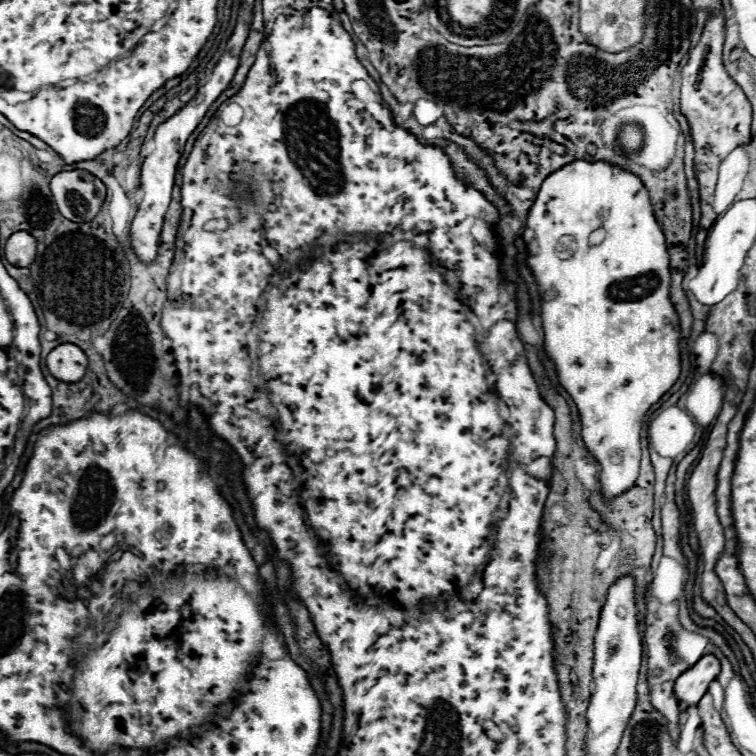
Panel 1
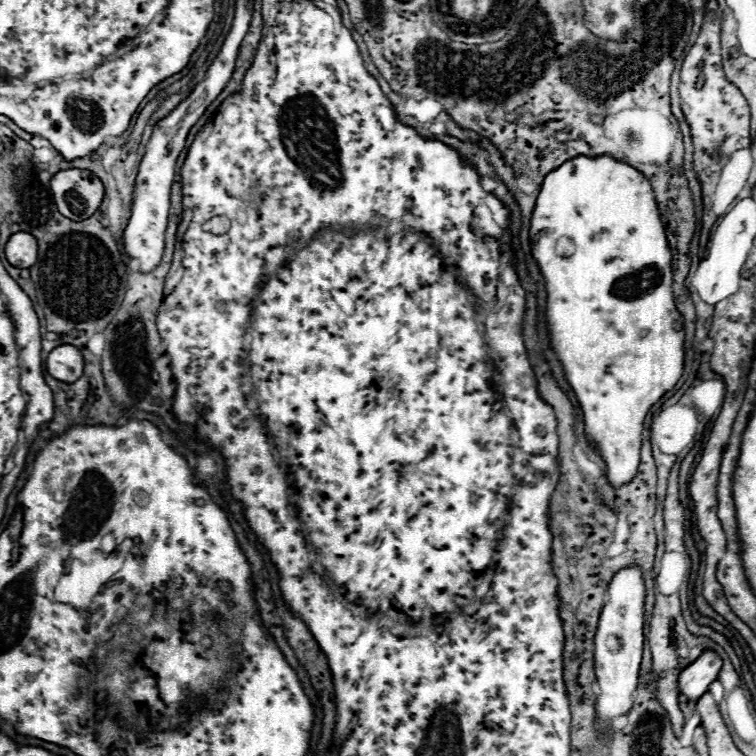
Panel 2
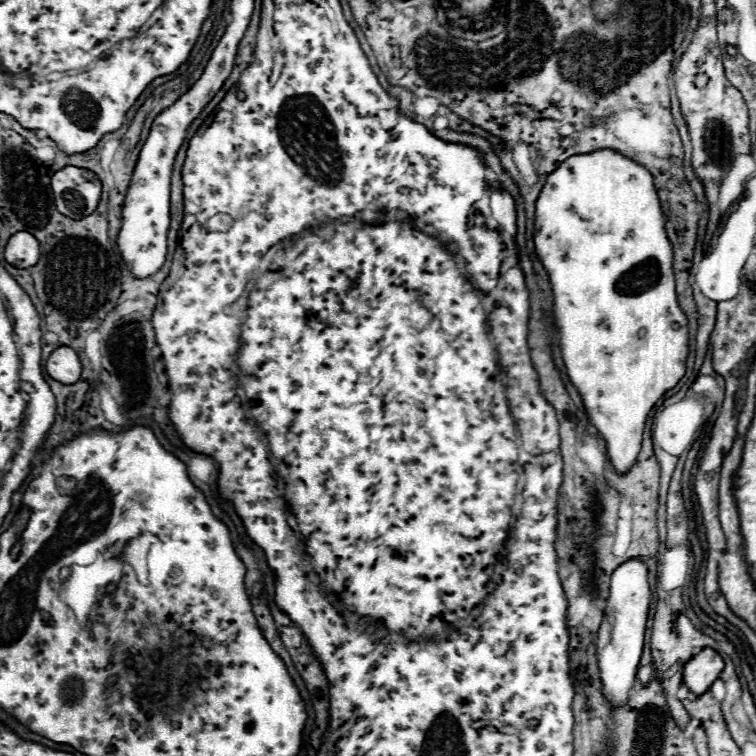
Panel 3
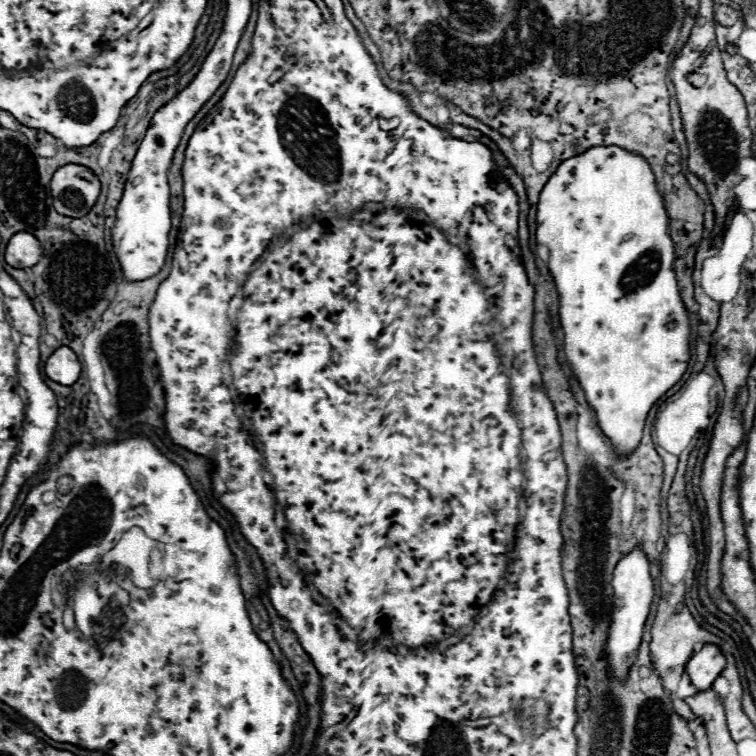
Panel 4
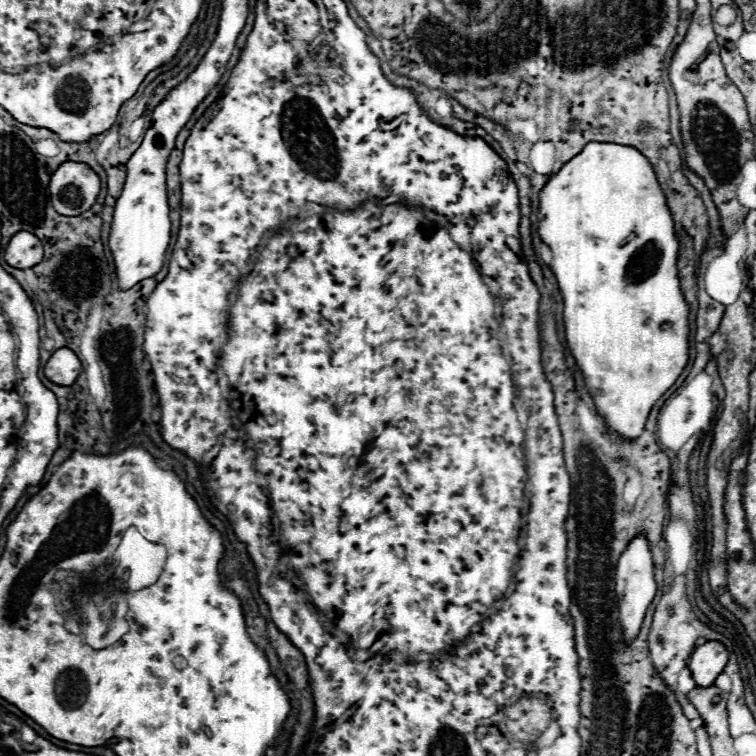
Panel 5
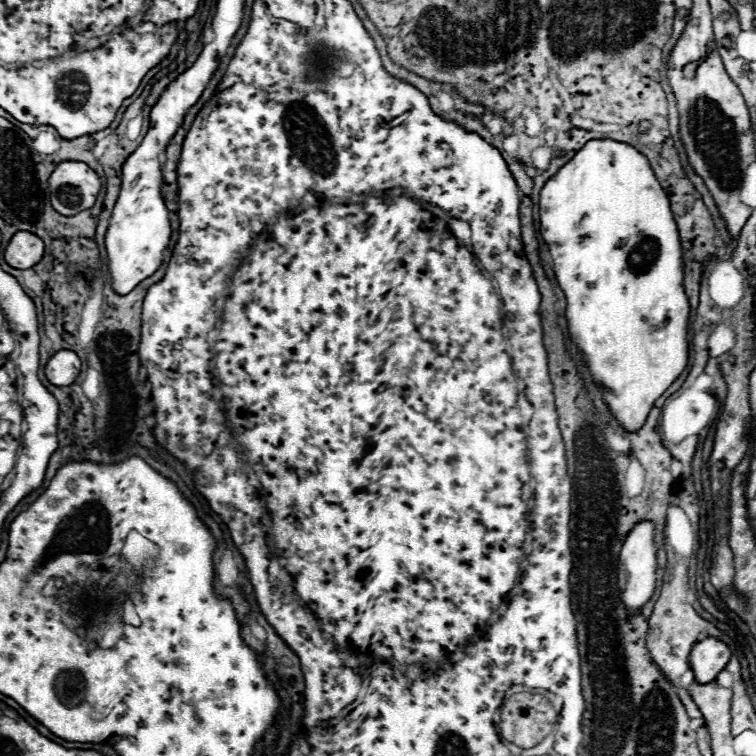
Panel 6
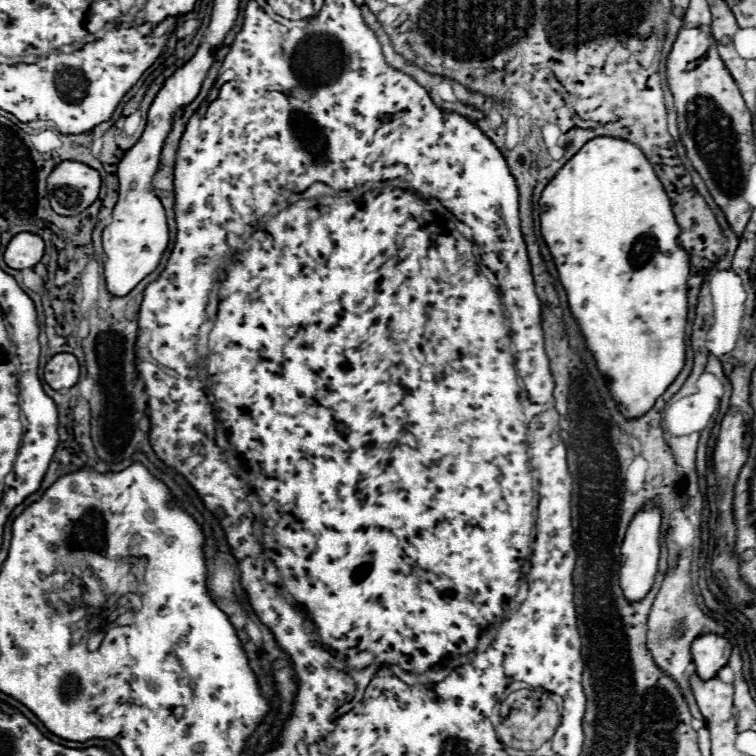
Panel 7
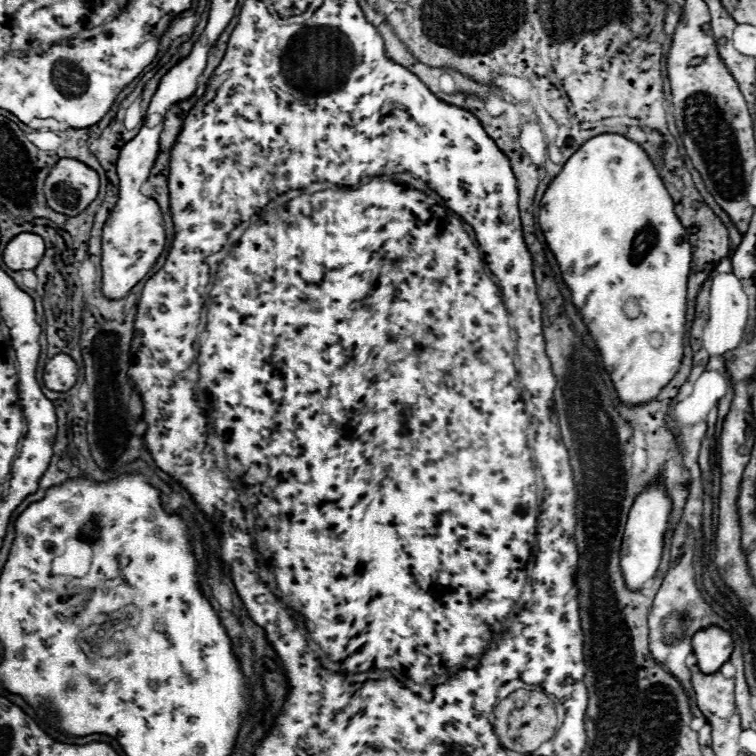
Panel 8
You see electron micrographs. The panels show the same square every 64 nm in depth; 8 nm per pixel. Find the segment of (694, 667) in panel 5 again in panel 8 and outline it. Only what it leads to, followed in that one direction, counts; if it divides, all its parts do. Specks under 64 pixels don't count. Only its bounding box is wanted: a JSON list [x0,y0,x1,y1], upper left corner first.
[692,626,734,674]

